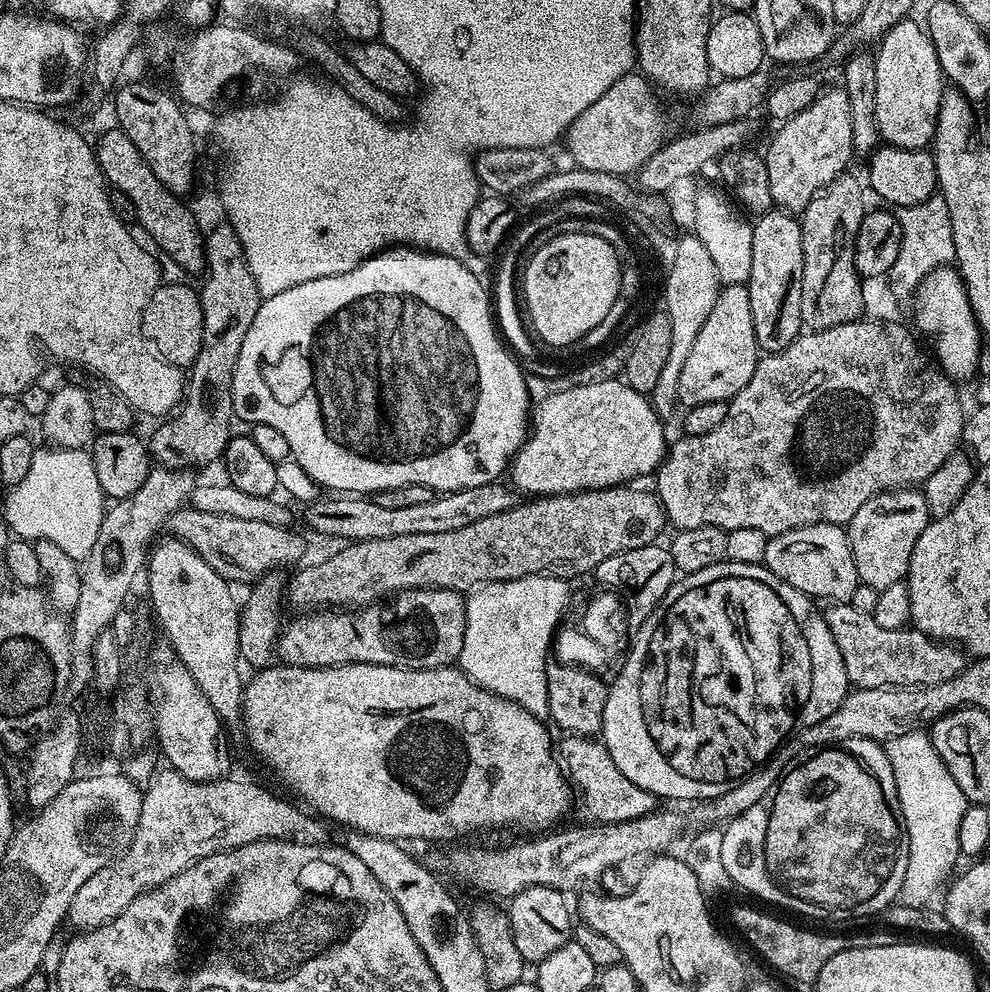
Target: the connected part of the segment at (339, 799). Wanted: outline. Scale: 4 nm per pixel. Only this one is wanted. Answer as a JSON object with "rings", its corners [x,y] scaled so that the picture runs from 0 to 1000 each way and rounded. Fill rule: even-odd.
{"rings":[[[279,667],[262,674],[257,681],[255,686],[246,690],[244,715],[244,731],[251,737],[252,752],[273,777],[280,778],[308,806],[306,809],[312,816],[320,815],[315,817],[325,819],[323,821],[332,828],[349,831],[351,836],[401,849],[453,847],[456,843],[469,843],[484,835],[513,835],[516,831],[521,835],[554,837],[565,832],[565,827],[577,815],[579,818],[580,795],[572,785],[560,746],[558,750],[558,742],[549,731],[551,727],[535,720],[535,716],[523,712],[523,708],[515,708],[503,700],[484,694],[464,672],[410,673],[398,669],[338,669],[335,673],[300,673],[297,669]]]}

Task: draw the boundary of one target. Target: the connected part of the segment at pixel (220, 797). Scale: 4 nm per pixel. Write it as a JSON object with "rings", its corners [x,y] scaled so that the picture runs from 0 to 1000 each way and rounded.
{"rings":[[[173,776],[159,777],[153,789],[144,795],[143,821],[139,825],[139,833],[135,837],[131,853],[117,866],[103,873],[99,881],[87,885],[87,889],[79,893],[79,901],[75,901],[69,914],[68,930],[70,932],[73,930],[77,938],[98,935],[123,921],[123,917],[127,917],[127,913],[131,913],[135,905],[158,895],[161,891],[166,891],[196,869],[217,859],[230,859],[233,855],[260,851],[262,847],[297,847],[300,851],[327,851],[330,848],[332,832],[326,826],[312,821],[306,814],[298,815],[263,790],[254,790],[251,786],[230,785],[207,788],[193,786]]]}

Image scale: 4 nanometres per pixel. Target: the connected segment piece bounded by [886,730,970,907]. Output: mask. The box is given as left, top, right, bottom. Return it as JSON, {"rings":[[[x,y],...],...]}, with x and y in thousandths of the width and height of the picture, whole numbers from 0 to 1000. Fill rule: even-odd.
{"rings":[[[931,737],[911,740],[895,750],[907,796],[907,818],[917,841],[915,885],[911,885],[907,904],[908,910],[917,914],[936,912],[940,903],[945,898],[948,900],[955,888],[963,882],[962,874],[965,873],[966,867],[971,866],[968,829],[972,829],[972,821],[980,814],[972,796],[968,796],[968,788],[964,788],[960,776],[956,776],[947,756],[943,756],[940,741]]]}

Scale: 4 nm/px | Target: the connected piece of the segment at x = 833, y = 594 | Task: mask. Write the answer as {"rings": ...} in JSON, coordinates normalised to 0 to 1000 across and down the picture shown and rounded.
{"rings":[[[815,528],[779,541],[774,550],[771,570],[790,583],[790,587],[798,587],[798,591],[810,595],[825,606],[860,606],[863,595],[870,589],[863,571],[857,537],[846,528]]]}

